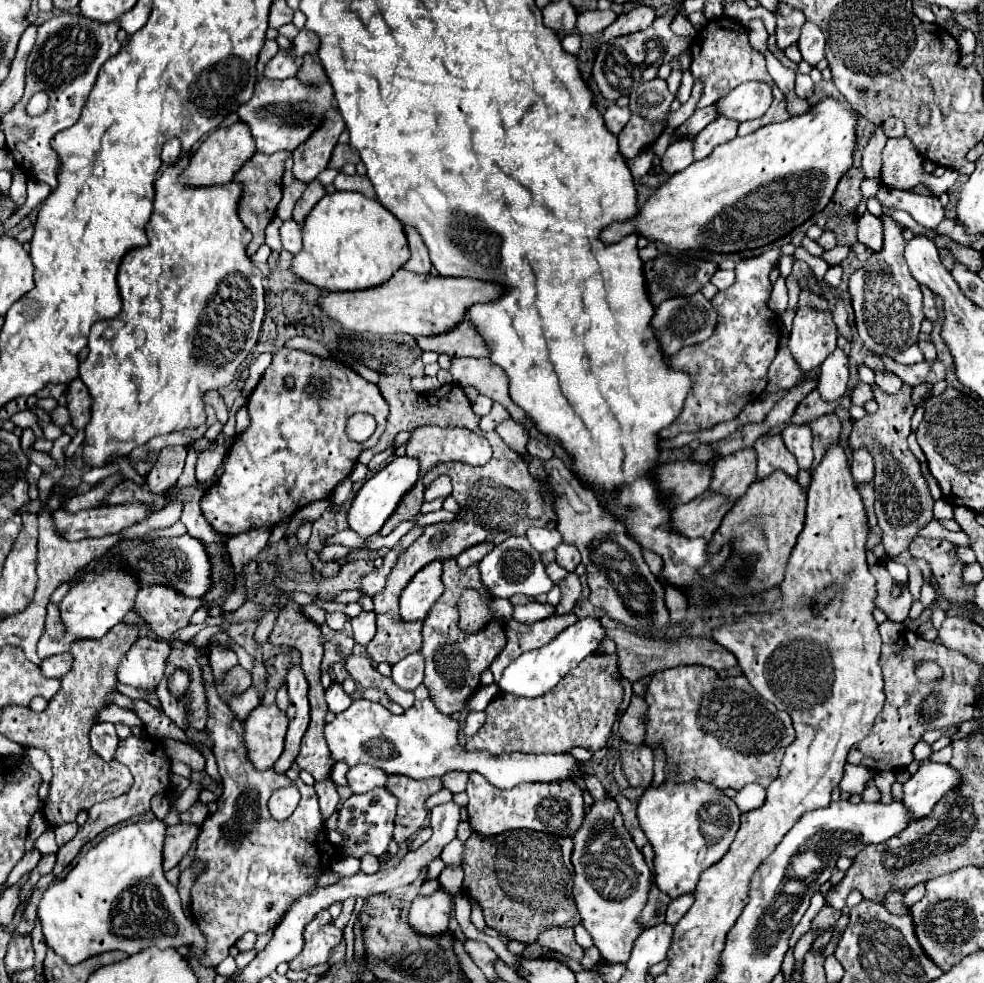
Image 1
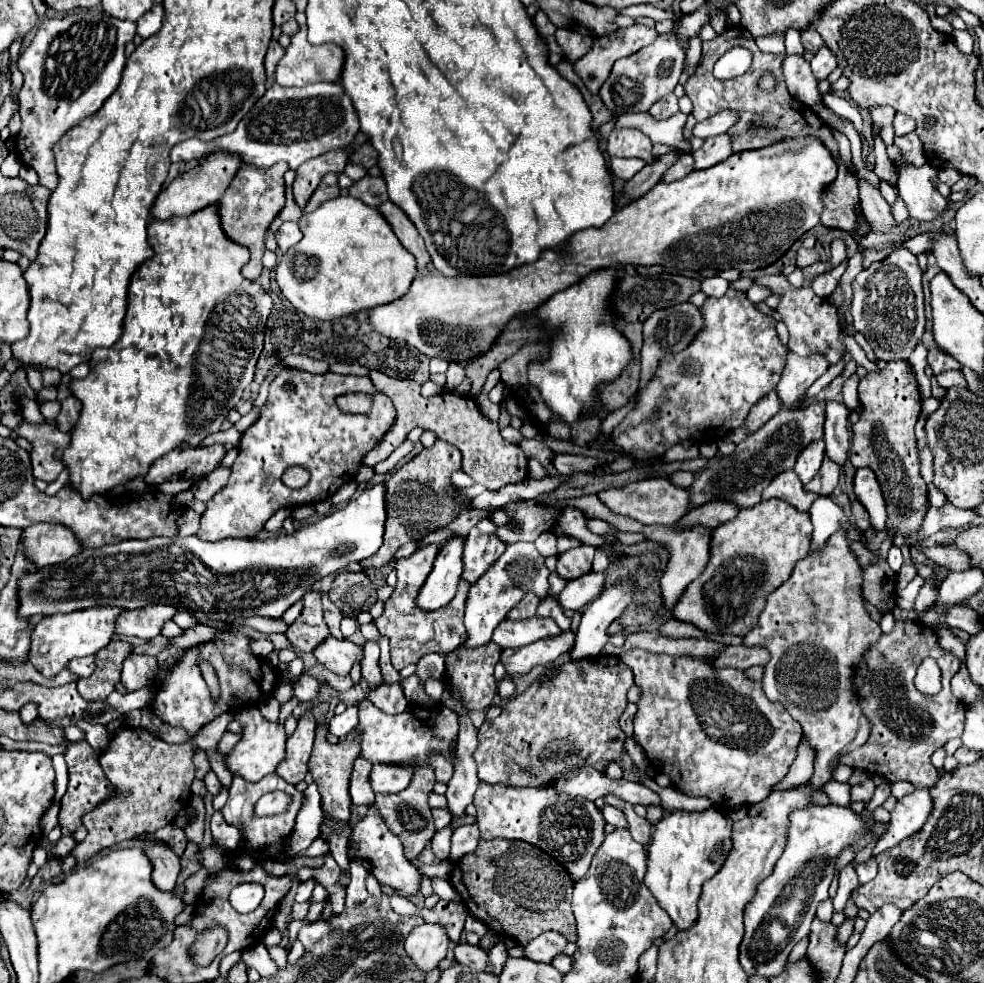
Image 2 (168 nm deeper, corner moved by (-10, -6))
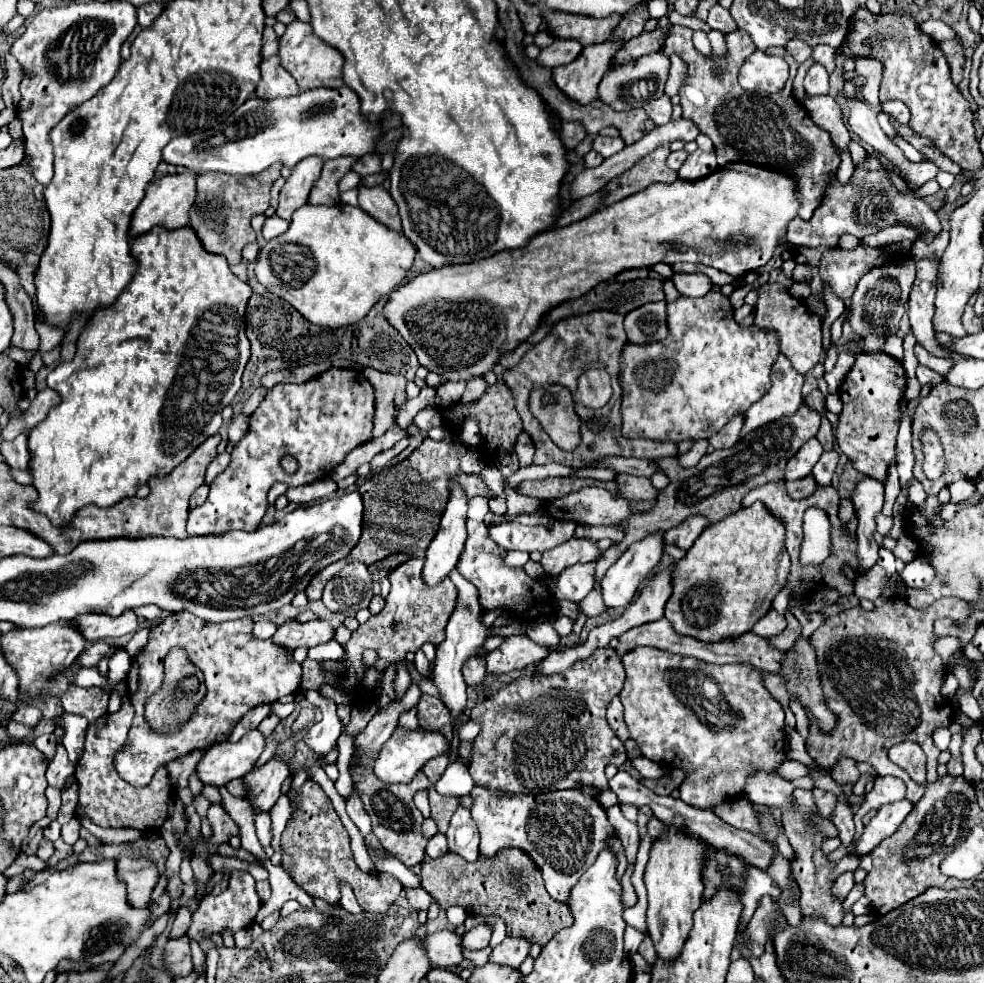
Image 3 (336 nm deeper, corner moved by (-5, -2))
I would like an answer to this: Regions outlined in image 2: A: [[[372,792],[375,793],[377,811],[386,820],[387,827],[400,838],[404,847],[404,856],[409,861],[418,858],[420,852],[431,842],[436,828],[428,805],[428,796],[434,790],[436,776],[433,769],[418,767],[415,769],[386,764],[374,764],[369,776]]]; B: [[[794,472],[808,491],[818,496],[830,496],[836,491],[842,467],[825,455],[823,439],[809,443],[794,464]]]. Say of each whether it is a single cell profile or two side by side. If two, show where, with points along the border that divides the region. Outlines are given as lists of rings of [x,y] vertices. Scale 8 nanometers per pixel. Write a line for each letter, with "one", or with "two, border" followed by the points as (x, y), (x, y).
A: two, border (413, 769), (409, 782), (401, 790), (393, 793), (375, 794)
B: two, border (824, 454), (817, 472), (804, 484)

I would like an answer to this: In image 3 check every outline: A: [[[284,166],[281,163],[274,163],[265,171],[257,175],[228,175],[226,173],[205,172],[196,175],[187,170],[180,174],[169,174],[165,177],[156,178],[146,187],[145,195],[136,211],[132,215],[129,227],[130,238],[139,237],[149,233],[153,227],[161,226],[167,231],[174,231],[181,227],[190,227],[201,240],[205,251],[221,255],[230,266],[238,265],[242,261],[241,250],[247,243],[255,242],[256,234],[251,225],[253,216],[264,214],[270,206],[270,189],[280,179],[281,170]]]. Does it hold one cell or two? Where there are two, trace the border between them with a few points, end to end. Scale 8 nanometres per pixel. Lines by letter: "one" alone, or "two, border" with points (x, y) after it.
A: two, border (198, 175), (195, 179), (195, 196), (188, 209), (186, 226)

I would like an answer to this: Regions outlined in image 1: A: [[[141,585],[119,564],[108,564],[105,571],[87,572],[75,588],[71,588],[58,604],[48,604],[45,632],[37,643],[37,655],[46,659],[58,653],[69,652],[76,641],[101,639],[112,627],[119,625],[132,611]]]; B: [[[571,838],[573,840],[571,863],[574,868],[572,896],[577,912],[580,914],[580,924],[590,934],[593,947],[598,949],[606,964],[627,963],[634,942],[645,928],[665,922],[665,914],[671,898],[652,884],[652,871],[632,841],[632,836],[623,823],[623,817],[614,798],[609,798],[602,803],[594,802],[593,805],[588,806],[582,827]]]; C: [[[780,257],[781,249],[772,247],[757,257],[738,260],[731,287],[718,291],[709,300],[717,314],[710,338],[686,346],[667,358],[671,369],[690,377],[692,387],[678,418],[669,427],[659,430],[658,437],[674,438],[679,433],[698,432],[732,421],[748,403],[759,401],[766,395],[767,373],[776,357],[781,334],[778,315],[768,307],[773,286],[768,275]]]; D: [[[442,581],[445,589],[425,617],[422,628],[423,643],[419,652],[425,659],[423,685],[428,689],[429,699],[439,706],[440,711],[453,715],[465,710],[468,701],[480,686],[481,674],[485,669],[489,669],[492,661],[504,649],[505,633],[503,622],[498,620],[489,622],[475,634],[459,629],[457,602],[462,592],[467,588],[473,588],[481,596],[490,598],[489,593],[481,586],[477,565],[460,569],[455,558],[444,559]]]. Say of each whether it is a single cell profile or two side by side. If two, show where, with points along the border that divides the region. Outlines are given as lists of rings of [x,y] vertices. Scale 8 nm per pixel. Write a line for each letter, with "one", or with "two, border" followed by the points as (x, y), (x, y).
A: two, border (57, 604), (63, 633), (59, 637), (54, 637), (44, 632)
B: two, border (651, 883), (647, 900), (638, 918), (645, 927)
C: one
D: one

